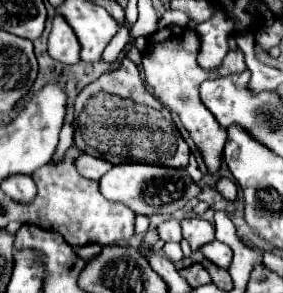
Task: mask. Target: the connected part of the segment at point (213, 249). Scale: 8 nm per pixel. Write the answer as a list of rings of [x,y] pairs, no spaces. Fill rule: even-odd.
[[[219,240],[205,244],[205,246],[201,248],[201,252],[205,254],[207,260],[211,260],[213,264],[217,264],[217,266],[221,266],[221,268],[229,268],[229,264],[231,264],[231,260],[233,260],[231,248],[229,248],[227,244],[219,242]]]

